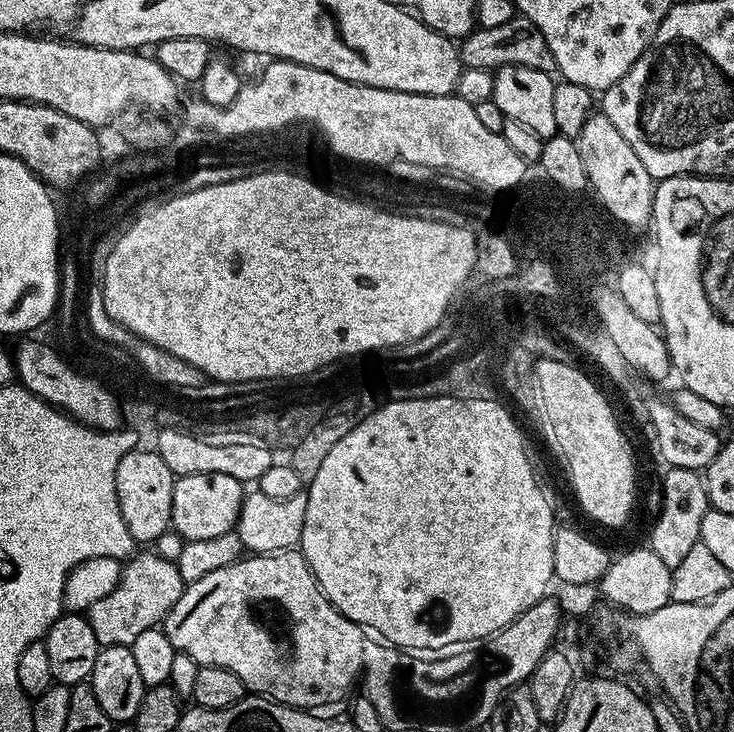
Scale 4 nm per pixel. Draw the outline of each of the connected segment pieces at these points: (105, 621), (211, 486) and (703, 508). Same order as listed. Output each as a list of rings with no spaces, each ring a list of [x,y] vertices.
[[[152,550],[137,551],[121,567],[118,586],[114,586],[114,590],[110,590],[106,598],[94,602],[94,606],[88,608],[86,615],[90,622],[90,630],[94,630],[94,638],[98,638],[101,646],[130,646],[134,638],[142,634],[142,630],[150,630],[163,621],[185,590],[186,583],[179,573],[177,561],[172,558],[167,560],[156,552],[148,551]]]
[[[230,474],[181,476],[174,486],[171,531],[177,532],[184,542],[200,542],[203,539],[221,537],[233,531],[240,521],[240,511],[244,505],[245,495],[245,485],[238,478],[230,478]]]
[[[668,468],[664,476],[664,497],[660,500],[660,517],[652,528],[650,546],[668,568],[674,569],[695,544],[700,543],[702,518],[710,511],[704,477],[694,470]]]

